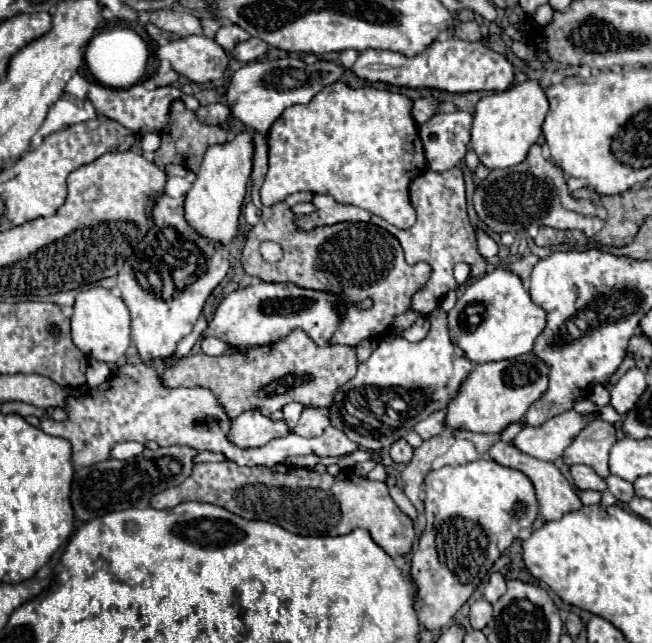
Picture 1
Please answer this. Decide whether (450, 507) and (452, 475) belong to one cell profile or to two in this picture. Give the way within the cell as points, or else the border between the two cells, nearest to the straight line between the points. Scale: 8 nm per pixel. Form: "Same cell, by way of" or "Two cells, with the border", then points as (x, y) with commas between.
Same cell, by way of (451, 491)

